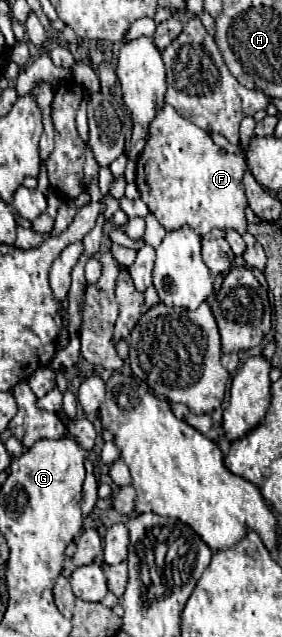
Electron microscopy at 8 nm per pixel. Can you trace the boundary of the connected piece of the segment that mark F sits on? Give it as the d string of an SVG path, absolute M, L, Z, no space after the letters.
M165 105L155 121L151 123L151 137L147 139L145 149L137 159L137 187L131 183L125 189L129 199L137 199L141 193L141 201L149 207L149 211L159 219L159 223L167 231L175 231L183 225L189 225L199 236L208 234L213 229L235 229L240 235L247 232L245 207L247 197L243 189L243 173L247 169L245 157L241 153L231 155L217 147L209 133L199 129L195 123L183 119L171 105Z

